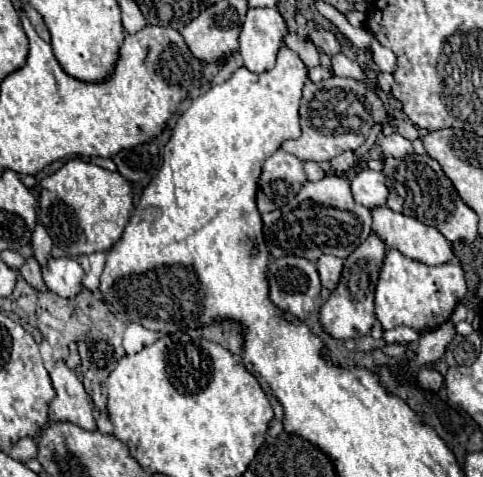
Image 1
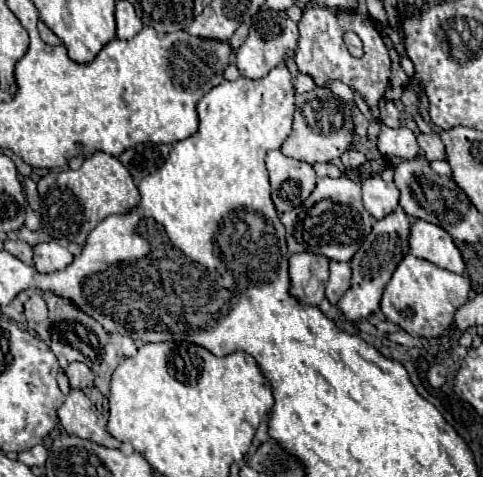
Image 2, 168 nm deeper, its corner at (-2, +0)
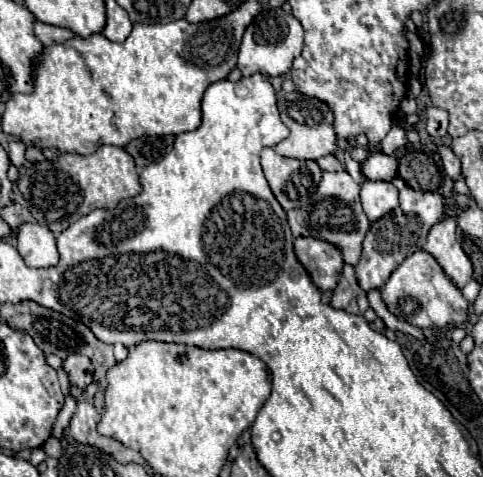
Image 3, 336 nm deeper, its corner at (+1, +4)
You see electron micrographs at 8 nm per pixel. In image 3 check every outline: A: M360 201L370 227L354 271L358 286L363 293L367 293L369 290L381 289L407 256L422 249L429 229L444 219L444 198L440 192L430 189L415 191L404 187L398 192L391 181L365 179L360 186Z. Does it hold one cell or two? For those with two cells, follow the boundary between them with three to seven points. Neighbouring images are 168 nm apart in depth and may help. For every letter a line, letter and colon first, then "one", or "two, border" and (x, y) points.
A: two, border (398, 192), (399, 202), (397, 205), (391, 211), (370, 223)

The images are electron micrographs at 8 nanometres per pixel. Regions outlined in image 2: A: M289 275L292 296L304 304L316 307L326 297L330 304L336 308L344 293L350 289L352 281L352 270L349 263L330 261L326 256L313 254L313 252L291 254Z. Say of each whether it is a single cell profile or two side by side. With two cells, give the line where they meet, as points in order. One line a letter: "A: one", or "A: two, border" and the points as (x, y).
A: two, border (330, 261), (328, 263), (328, 277), (324, 285), (325, 296)

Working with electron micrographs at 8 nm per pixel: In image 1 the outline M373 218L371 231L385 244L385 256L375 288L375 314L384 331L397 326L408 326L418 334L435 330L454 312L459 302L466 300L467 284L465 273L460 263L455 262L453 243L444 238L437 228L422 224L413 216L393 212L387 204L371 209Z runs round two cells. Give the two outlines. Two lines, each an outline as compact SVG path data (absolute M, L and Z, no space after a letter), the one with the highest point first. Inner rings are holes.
M387 204L371 209L371 216L373 218L371 231L385 244L385 247L395 248L395 250L404 254L406 258L411 258L411 260L430 266L455 262L453 243L446 240L437 228L422 224L419 220L415 220L413 216L393 212Z
M385 247L385 256L375 288L375 314L384 331L408 326L418 334L435 330L454 312L459 302L466 300L467 284L460 263L448 262L430 266L406 258L395 248Z

